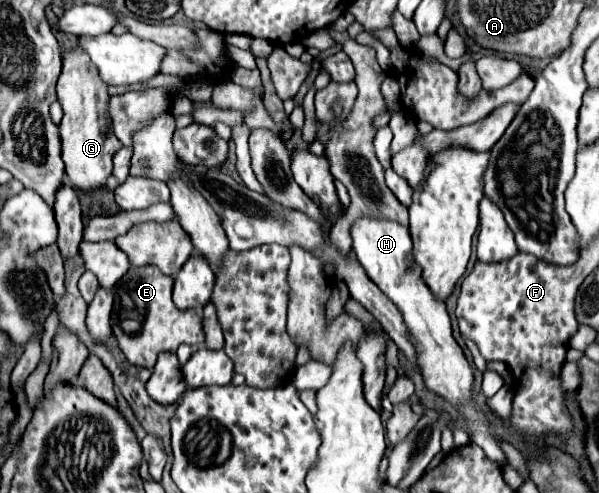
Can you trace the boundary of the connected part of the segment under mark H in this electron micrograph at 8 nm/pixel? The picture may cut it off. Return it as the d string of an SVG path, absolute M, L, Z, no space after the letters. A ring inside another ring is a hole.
M362 218L352 226L354 252L358 262L364 266L368 278L384 292L384 296L398 308L402 320L406 324L408 336L416 350L416 362L424 376L424 384L430 392L448 400L462 418L466 418L468 428L472 430L470 442L478 444L488 458L492 458L498 466L506 466L506 454L502 452L498 438L490 434L490 424L484 414L476 408L472 400L472 368L452 336L450 316L442 300L436 300L432 290L424 284L420 276L420 268L412 260L412 238L406 226L400 226L390 220L372 220Z

